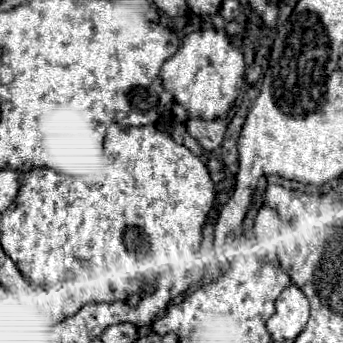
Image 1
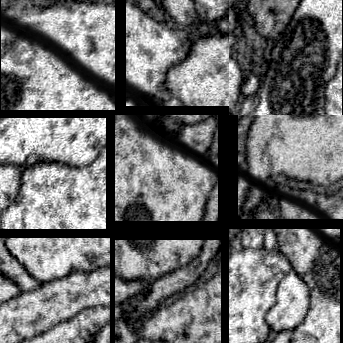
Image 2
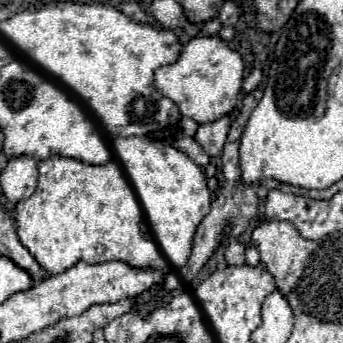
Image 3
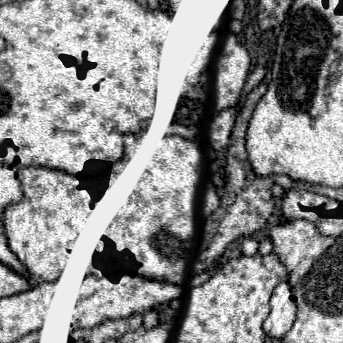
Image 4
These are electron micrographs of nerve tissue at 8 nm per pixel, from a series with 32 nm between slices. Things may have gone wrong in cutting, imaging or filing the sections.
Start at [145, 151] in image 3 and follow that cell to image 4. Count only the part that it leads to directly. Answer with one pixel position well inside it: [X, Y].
[179, 222]

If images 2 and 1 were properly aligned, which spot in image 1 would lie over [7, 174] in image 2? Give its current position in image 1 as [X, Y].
[5, 178]

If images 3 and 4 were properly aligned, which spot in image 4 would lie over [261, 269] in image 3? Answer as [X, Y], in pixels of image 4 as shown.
[273, 262]

